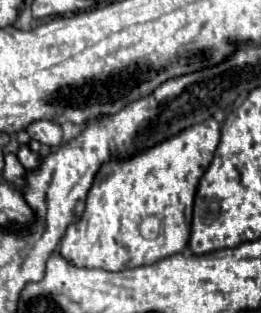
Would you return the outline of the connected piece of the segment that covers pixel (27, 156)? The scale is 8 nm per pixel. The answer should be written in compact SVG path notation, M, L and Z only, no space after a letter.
M26 144L20 146L20 150L18 150L16 156L18 156L20 164L22 164L24 168L28 168L28 170L34 170L34 168L36 168L36 162L40 160L40 152L32 152Z

